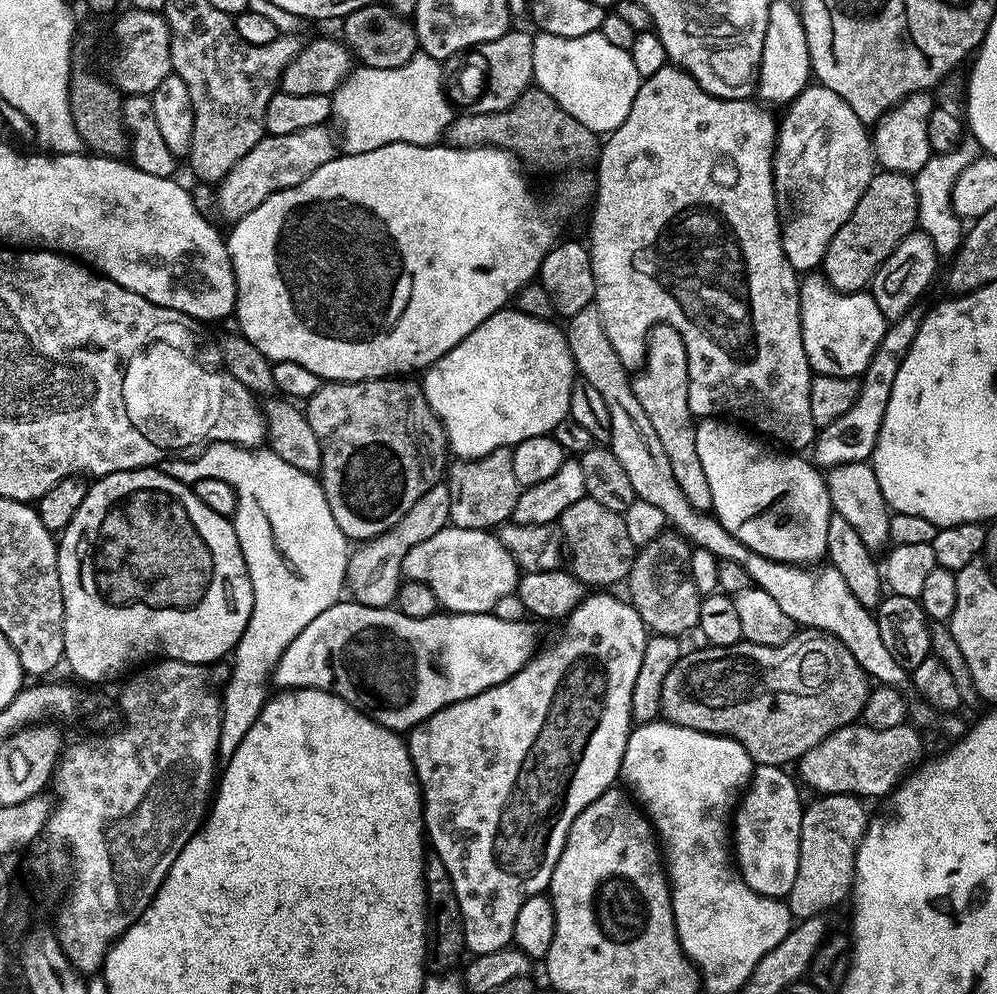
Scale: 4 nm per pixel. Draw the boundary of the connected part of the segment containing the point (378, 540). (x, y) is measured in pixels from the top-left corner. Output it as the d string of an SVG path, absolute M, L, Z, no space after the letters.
M441 482L426 490L410 510L390 530L386 530L381 536L375 536L372 540L363 541L360 548L348 557L348 575L346 577L346 588L351 599L358 604L374 606L375 608L387 608L396 599L396 590L402 583L402 562L406 554L418 542L426 542L438 530L449 527L450 521L450 490L447 483Z

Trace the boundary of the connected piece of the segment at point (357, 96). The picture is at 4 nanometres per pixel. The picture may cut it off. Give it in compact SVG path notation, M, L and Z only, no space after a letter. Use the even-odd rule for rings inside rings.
M426 53L417 54L404 66L382 70L380 67L353 67L352 73L341 82L338 90L331 95L334 124L340 127L344 137L339 137L338 148L345 156L366 154L366 150L378 150L387 144L427 144L435 145L436 140L445 135L454 119L454 108L444 91L444 69L441 61L430 58Z

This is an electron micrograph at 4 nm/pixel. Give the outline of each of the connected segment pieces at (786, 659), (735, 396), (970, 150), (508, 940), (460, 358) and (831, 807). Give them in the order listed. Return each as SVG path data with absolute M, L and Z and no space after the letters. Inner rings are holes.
M800 630L784 644L778 646L762 646L761 644L749 644L741 642L734 646L722 646L713 648L703 646L697 652L685 651L680 657L680 661L666 674L666 682L662 682L662 698L660 699L660 716L670 724L686 726L690 730L699 732L709 732L715 736L728 736L731 740L737 740L750 754L753 765L757 764L779 764L788 766L788 763L799 761L801 756L805 756L818 742L822 742L830 734L834 734L839 728L844 728L847 724L855 724L861 719L864 707L868 701L870 691L870 677L864 673L862 666L846 650L846 646L832 639L831 636L819 630Z
M665 66L658 70L658 74L650 74L641 79L634 106L630 106L630 114L626 114L626 122L607 133L595 165L596 209L592 212L592 240L590 239L596 287L594 303L602 314L602 326L606 330L606 338L610 338L610 346L614 346L614 354L618 354L622 366L629 370L639 369L643 365L646 337L657 324L669 324L674 326L674 330L678 330L678 334L682 334L688 359L688 401L693 417L731 418L745 425L753 424L761 437L769 441L777 440L772 442L788 450L804 450L815 440L818 431L810 414L810 386L814 373L808 365L806 350L802 346L800 280L796 269L790 266L782 250L782 212L776 202L772 177L772 151L776 148L778 120L767 111L771 112L763 103L752 98L723 100L712 96L702 90L698 82L694 82L691 74L675 66Z
M971 136L961 140L953 152L933 153L922 166L922 170L914 174L915 192L918 194L919 229L930 238L939 257L950 258L963 244L964 226L961 219L952 211L952 192L954 182L970 162L980 155L980 147Z
M600 590L595 594L585 595L584 601L569 612L563 621L564 629L560 632L560 641L549 648L541 647L531 662L522 670L518 670L518 674L514 674L514 678L474 698L459 700L438 710L407 733L406 743L410 762L416 771L420 794L424 797L426 840L435 856L442 858L442 866L446 866L446 874L450 874L450 882L454 882L454 894L462 910L464 947L469 953L481 956L512 944L514 918L518 918L522 902L526 902L532 896L541 895L547 889L554 866L566 846L566 838L570 834L574 818L578 818L578 814L582 814L582 810L586 810L586 806L590 806L594 798L598 798L607 788L613 787L621 775L620 763L626 750L629 731L634 724L630 698L634 682L638 679L638 666L642 666L642 654L646 654L646 642L650 633L645 628L636 607L627 599L619 600L610 593L608 590Z
M515 310L495 312L490 318L486 318L486 322L482 322L482 326L478 326L473 332L466 334L466 338L462 338L462 342L458 342L458 346L454 346L454 350L450 350L442 358L438 358L436 364L431 364L428 368L423 369L422 377L424 376L424 380L422 379L422 387L424 397L430 406L430 410L434 410L434 414L440 420L440 425L444 428L444 434L448 437L451 455L456 455L456 458L460 460L477 460L499 448L512 448L526 438L555 433L558 422L569 419L570 394L572 393L572 387L576 385L578 373L576 363L572 361L572 355L570 354L568 337L561 329L559 332L554 325L555 323L552 320L530 318L526 314Z
M820 794L815 799L813 804L809 803L805 807L802 814L802 834L798 842L798 874L794 877L794 886L790 886L786 897L788 909L797 921L827 913L827 908L832 908L843 900L845 903L849 899L856 869L856 851L870 819L870 812L864 809L865 801L859 796Z

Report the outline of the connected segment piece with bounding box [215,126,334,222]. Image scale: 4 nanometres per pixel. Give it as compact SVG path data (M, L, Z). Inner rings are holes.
M310 126L306 130L298 130L294 134L282 134L281 136L265 135L254 150L247 152L226 174L215 189L217 204L221 208L223 219L235 222L242 219L254 206L262 206L270 194L278 190L286 190L290 186L298 186L318 166L330 162L334 155L334 136L328 133L324 126ZM332 144L332 148L331 148Z

